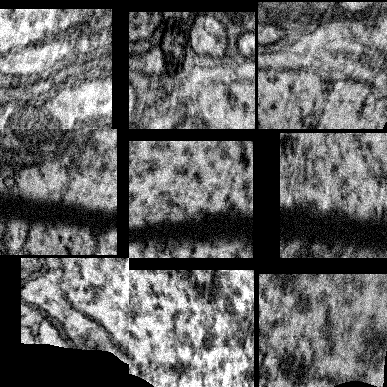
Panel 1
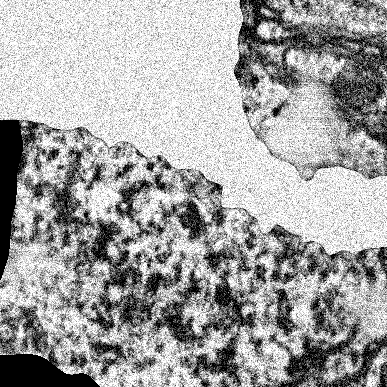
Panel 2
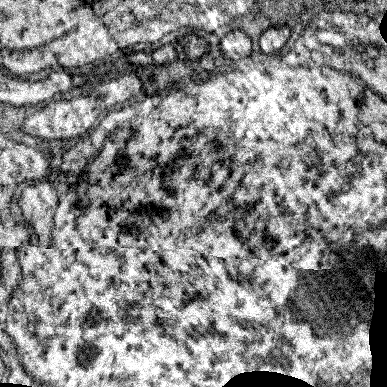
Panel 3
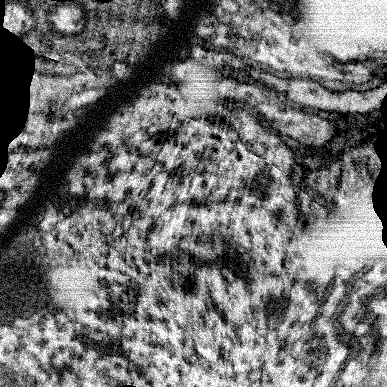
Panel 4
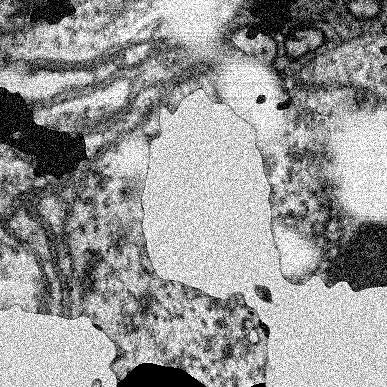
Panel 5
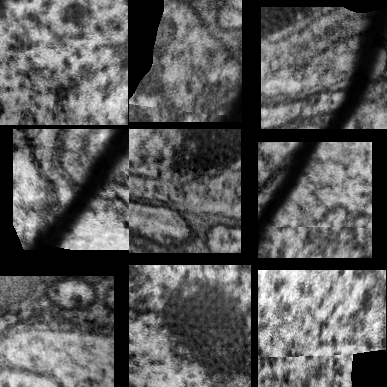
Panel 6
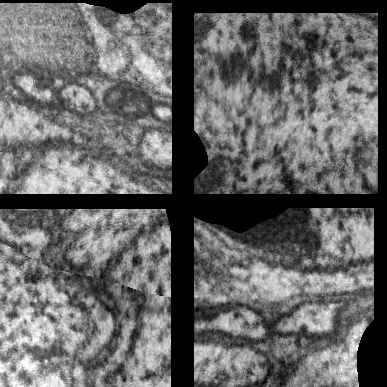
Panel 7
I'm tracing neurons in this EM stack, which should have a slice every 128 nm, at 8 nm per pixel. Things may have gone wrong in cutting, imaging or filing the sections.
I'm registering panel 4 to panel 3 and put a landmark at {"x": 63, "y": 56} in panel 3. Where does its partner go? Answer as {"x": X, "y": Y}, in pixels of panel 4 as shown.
{"x": 309, "y": 65}

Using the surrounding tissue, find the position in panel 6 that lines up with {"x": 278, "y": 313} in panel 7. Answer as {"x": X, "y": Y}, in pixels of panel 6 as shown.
{"x": 211, "y": 224}

